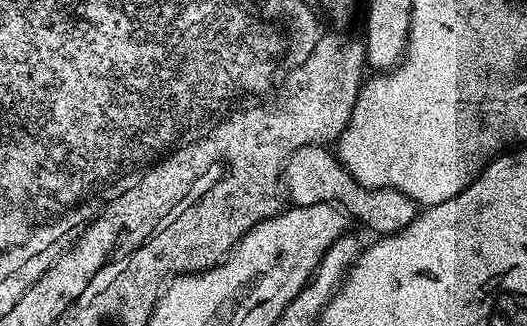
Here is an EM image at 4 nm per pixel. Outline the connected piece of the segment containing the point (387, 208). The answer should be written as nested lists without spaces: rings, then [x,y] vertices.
[[[306,145],[293,151],[293,155],[283,162],[281,189],[287,192],[292,206],[338,205],[348,218],[356,217],[379,237],[401,231],[413,221],[417,212],[413,199],[396,189],[364,189],[347,174],[338,156],[329,150],[327,145]]]

